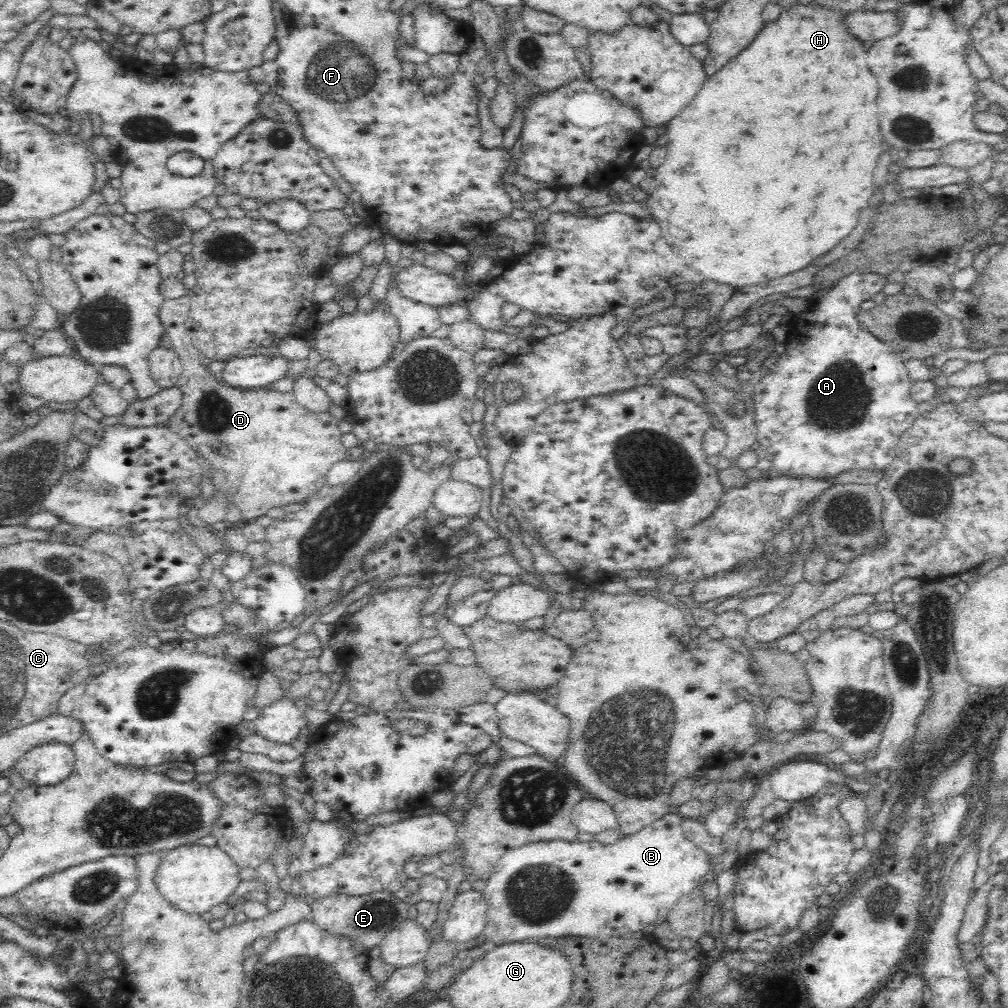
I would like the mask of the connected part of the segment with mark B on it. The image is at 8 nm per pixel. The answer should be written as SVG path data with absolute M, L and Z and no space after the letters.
M673 810L668 811L667 814L661 816L658 820L647 824L634 834L620 837L615 844L602 845L598 842L562 842L560 839L544 840L536 843L526 844L519 848L512 848L500 857L496 863L490 878L486 880L486 886L481 890L483 897L488 903L487 921L485 929L483 930L484 942L482 947L486 950L494 948L509 942L530 941L533 938L552 938L552 936L585 936L585 938L603 938L610 936L627 937L631 936L633 932L642 930L646 924L653 924L658 928L660 924L667 920L670 909L679 898L688 894L698 886L700 879L706 877L708 872L711 872L710 855L697 848L690 840L683 834L681 817Z

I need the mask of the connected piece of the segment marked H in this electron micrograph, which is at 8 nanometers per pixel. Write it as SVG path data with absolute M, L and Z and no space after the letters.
M816 2L811 5L797 3L792 8L782 10L779 18L765 23L751 44L728 61L720 72L716 71L716 76L707 77L696 97L664 127L668 129L668 144L665 145L667 156L664 164L658 166L655 172L656 190L649 194L649 204L654 218L662 226L666 242L674 252L680 254L680 258L684 258L684 263L703 274L705 279L740 289L792 274L818 262L816 258L824 256L834 248L834 244L844 240L857 226L860 210L869 206L868 200L874 194L872 174L878 164L878 156L882 154L882 136L878 128L880 118L876 108L878 84L868 70L864 42L848 33L846 25L842 23L844 16L844 11L826 9Z

